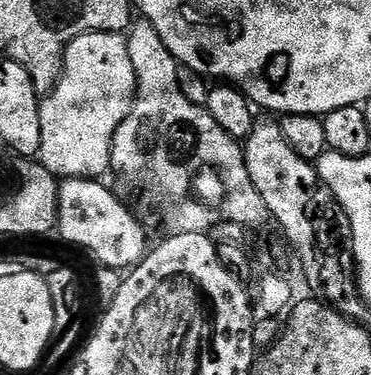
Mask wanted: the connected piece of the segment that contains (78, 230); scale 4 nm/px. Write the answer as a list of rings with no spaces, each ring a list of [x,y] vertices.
[[[72,177],[60,182],[56,232],[61,233],[62,239],[67,244],[78,245],[79,248],[86,249],[97,260],[95,262],[98,266],[105,266],[118,271],[128,271],[145,258],[147,252],[145,231],[137,222],[132,211],[107,186],[101,184],[105,183],[88,177]]]

